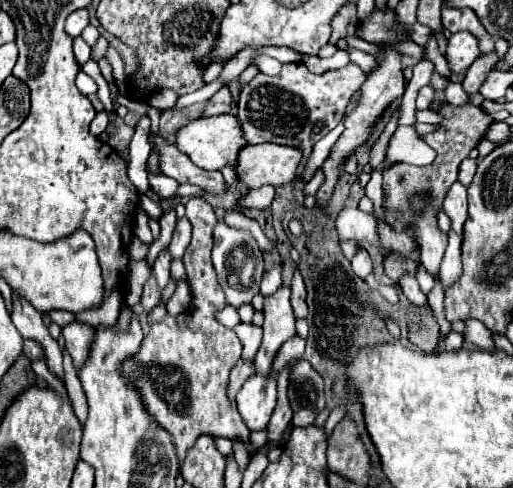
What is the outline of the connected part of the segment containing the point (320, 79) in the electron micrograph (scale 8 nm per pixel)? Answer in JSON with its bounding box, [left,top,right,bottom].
[238,62,366,176]

